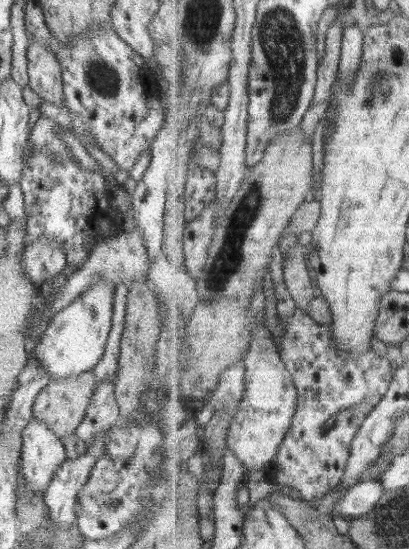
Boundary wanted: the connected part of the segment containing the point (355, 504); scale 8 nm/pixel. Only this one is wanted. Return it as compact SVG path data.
M381 479L373 481L359 481L342 497L336 505L338 516L363 517L377 507L383 499L386 487Z

